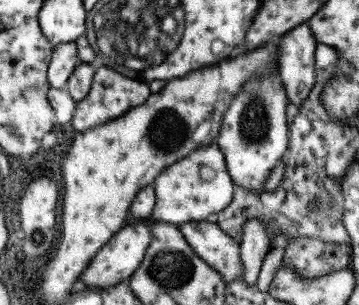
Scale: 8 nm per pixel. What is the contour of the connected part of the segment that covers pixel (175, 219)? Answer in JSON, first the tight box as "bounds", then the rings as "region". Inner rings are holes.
{"bounds":[149,142,235,226],"region":[[[214,142],[199,146],[184,158],[167,166],[151,186],[154,191],[154,206],[149,220],[176,226],[187,221],[211,219],[215,213],[223,211],[229,205],[235,187],[227,174],[223,153]],[[203,168],[209,168],[209,180],[199,174],[199,170]]]}

